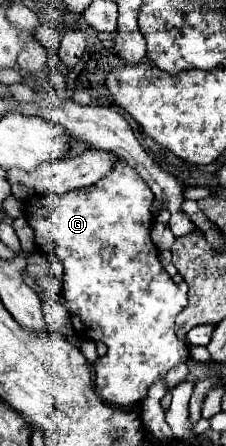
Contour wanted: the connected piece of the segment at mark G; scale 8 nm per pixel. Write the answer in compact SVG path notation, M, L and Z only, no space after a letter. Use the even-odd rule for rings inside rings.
M119 160L115 164L115 168L105 178L101 178L97 184L93 184L89 188L79 188L79 190L73 190L73 192L61 194L61 196L31 196L25 202L25 218L27 218L29 226L35 230L35 244L37 246L51 244L53 246L53 254L57 254L61 258L63 266L65 266L63 298L65 298L67 310L71 314L71 322L73 322L75 332L81 338L101 340L109 348L103 358L97 358L93 362L93 370L95 370L95 390L97 390L97 394L101 396L103 402L107 402L109 406L115 406L115 408L131 408L131 406L139 404L141 398L145 398L145 390L149 390L149 386L157 378L165 378L167 372L173 366L177 366L179 362L185 362L189 358L189 346L187 346L187 342L183 342L183 340L179 340L175 336L175 316L187 306L187 286L185 284L175 284L173 278L165 272L163 264L159 262L159 250L157 250L157 246L151 240L151 228L153 228L153 222L155 222L153 202L155 202L155 196L149 190L149 186L145 186L145 182L141 180L141 176L127 162L123 162L123 160Z

